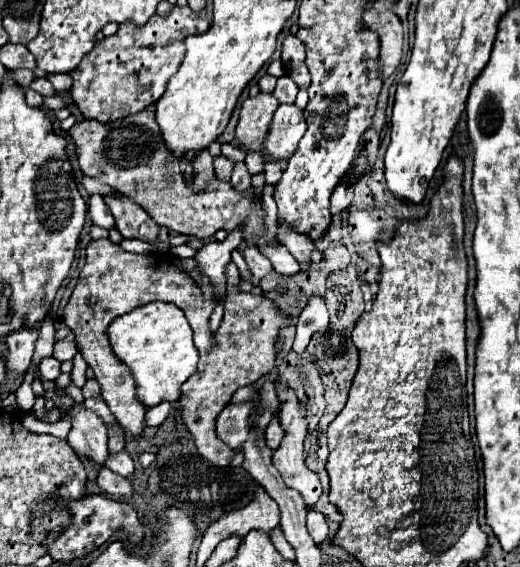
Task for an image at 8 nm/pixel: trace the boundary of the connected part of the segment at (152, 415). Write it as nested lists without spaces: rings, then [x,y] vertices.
[[[162,402],[162,406],[158,406],[156,410],[148,410],[144,424],[146,426],[160,426],[166,420],[168,410],[170,410],[170,404],[168,402]]]

